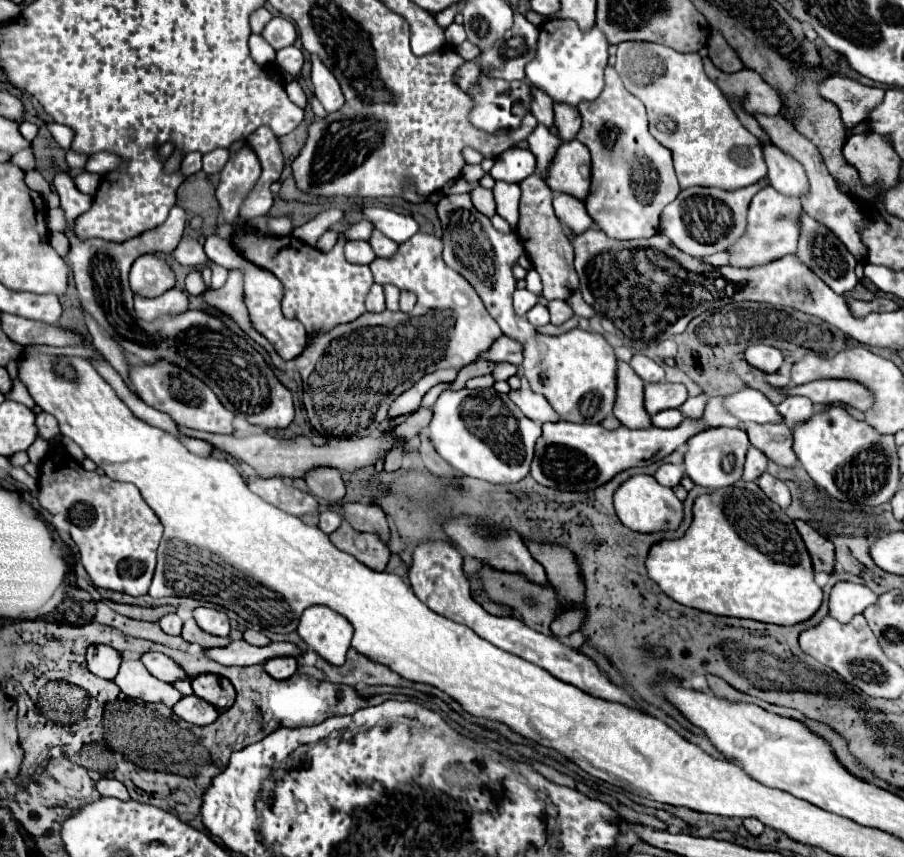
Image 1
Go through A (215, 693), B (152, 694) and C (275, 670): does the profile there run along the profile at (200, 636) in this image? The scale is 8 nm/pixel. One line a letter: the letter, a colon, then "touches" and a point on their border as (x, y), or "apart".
A: apart
B: apart
C: apart

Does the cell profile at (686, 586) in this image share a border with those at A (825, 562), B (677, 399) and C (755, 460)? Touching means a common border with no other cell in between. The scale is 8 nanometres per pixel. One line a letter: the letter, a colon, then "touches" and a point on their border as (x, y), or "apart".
A: touches (805, 545)
B: apart
C: touches (748, 481)

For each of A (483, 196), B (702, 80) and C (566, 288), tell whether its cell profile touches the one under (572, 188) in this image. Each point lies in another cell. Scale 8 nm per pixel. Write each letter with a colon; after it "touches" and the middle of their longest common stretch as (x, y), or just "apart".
A: apart
B: apart
C: touches (547, 184)

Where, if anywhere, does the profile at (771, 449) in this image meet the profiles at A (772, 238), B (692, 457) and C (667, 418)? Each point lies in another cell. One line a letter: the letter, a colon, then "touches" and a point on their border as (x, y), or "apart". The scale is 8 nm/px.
A: apart
B: touches (747, 437)
C: apart

